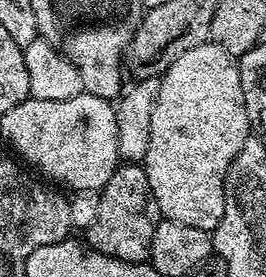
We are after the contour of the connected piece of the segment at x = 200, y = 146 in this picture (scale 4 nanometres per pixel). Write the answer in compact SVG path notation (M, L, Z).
M205 43L186 51L186 55L178 55L178 59L174 59L174 63L170 63L170 67L160 77L158 99L154 103L154 119L150 119L150 147L146 147L146 155L142 162L146 171L146 179L150 179L150 191L154 191L154 199L158 199L161 218L174 223L187 223L190 227L198 227L209 231L218 227L224 210L224 180L228 174L230 163L236 158L244 142L249 140L248 125L250 129L250 118L242 95L240 66L237 58L230 56L222 46L215 43Z

